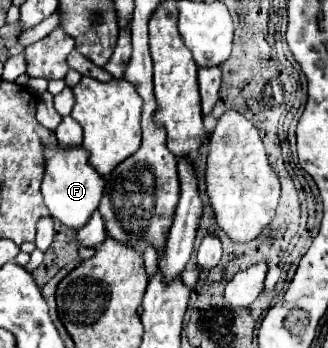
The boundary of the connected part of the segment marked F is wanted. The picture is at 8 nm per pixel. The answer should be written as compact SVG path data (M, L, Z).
M60 144L48 146L44 150L44 180L42 180L42 196L50 210L50 214L60 220L64 226L82 228L92 212L98 208L102 192L104 192L104 178L92 168L90 154L82 146L62 148Z

